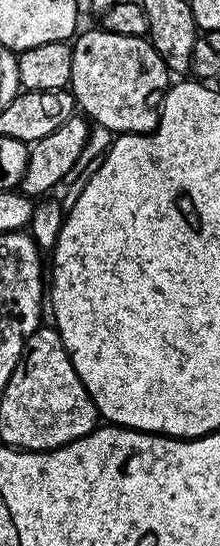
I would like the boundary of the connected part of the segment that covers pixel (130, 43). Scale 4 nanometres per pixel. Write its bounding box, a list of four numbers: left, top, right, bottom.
[69,29,171,135]

